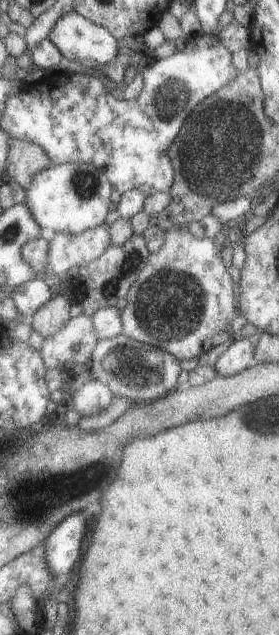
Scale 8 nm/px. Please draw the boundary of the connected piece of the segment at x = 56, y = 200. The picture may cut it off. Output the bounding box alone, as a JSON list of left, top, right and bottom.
[25,162,114,235]

